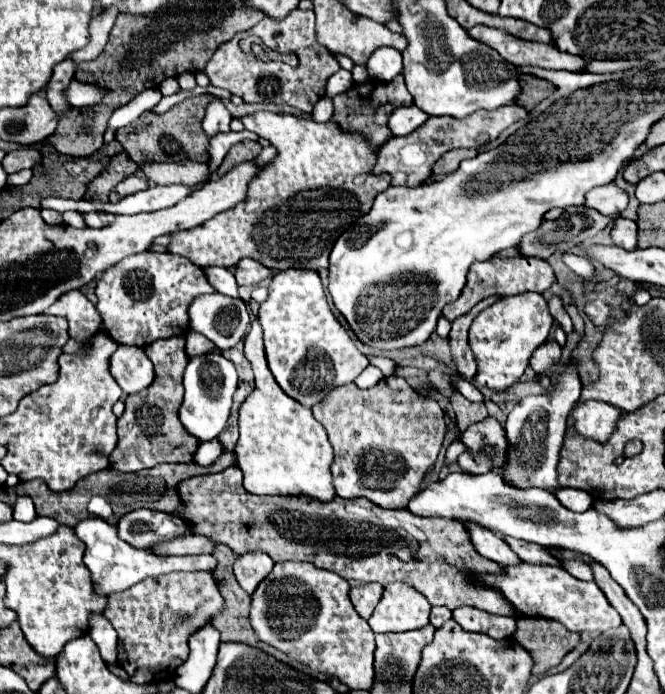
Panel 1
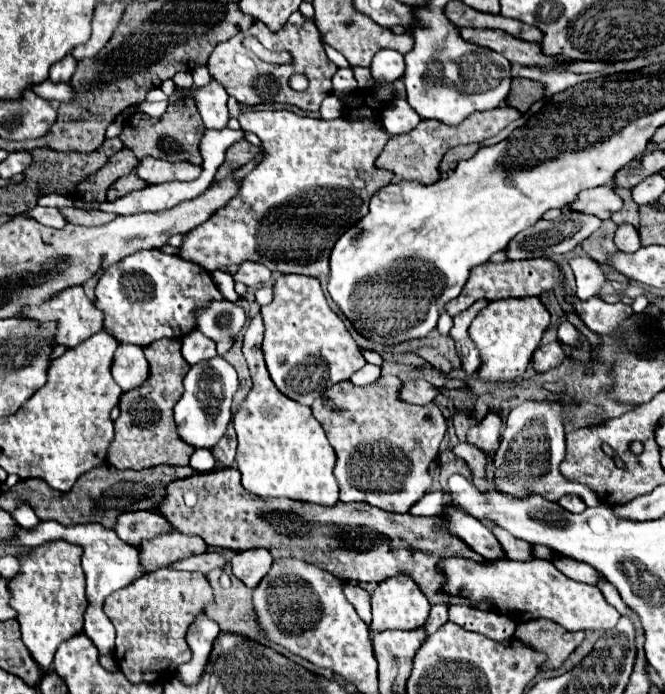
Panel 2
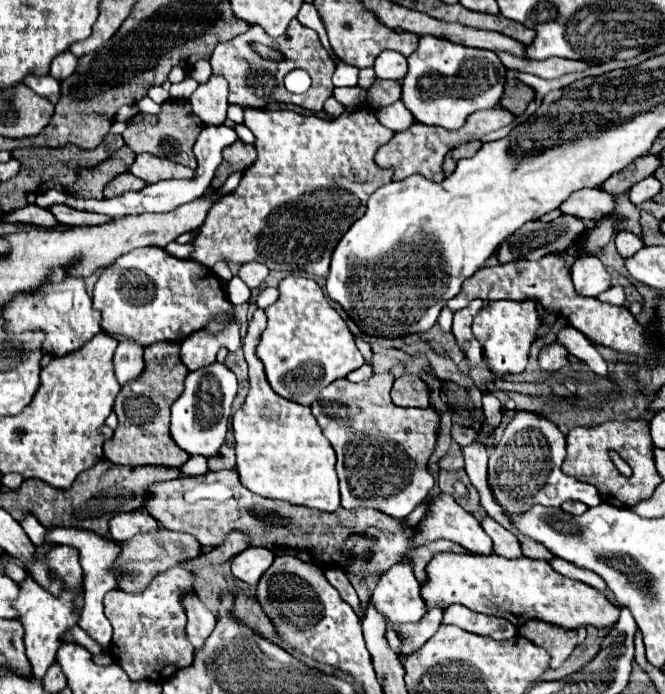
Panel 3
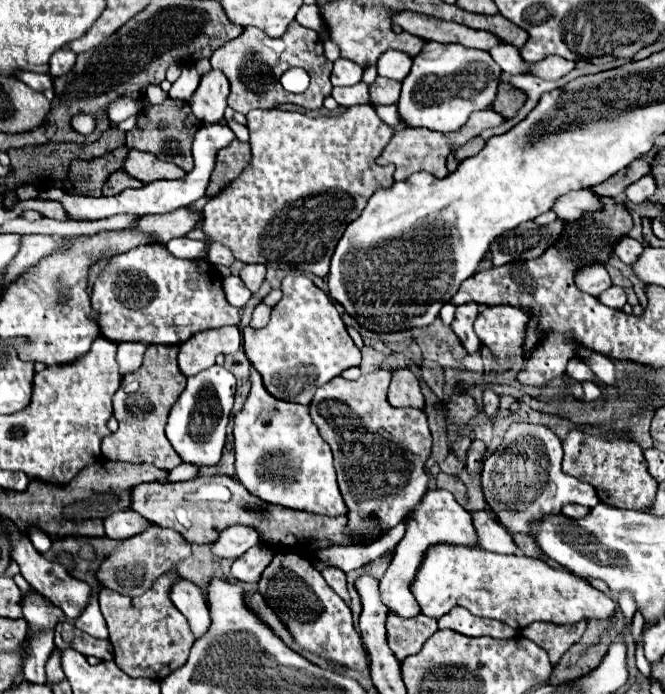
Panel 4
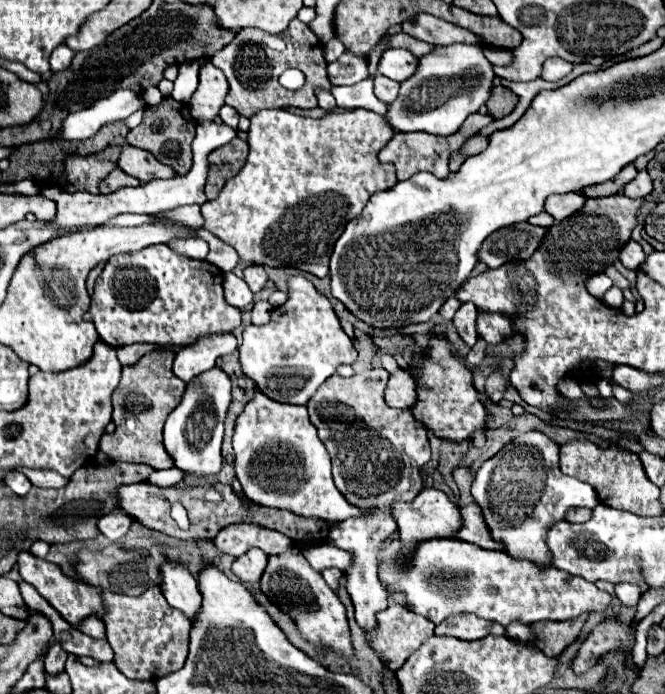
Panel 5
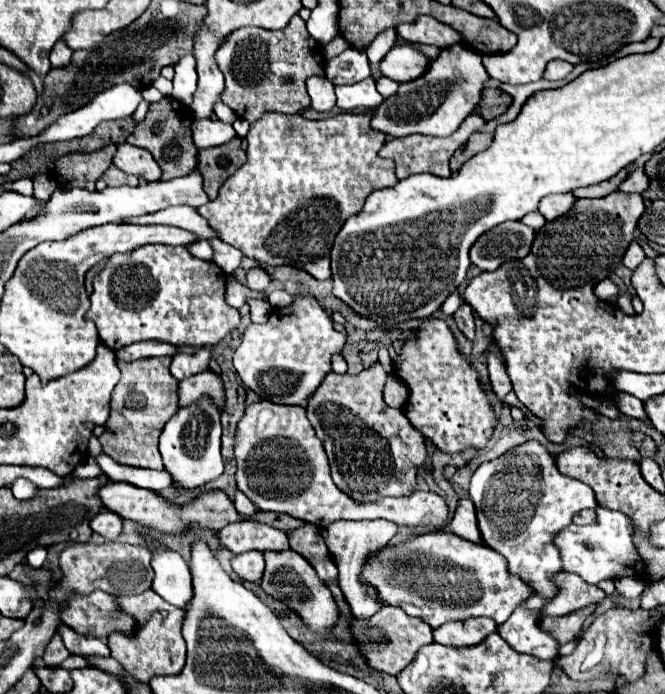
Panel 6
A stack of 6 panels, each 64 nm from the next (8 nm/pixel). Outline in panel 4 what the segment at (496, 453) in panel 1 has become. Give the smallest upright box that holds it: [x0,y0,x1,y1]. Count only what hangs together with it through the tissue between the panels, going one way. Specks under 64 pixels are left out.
[484,388,498,416]

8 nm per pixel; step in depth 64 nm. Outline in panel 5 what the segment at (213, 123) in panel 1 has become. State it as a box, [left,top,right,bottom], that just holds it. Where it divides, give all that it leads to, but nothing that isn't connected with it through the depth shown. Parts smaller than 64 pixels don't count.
[190,58,228,120]

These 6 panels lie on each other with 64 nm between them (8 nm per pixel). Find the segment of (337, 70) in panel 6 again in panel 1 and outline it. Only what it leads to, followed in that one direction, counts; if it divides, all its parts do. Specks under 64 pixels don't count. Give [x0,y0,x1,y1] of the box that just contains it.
[326,70,354,96]

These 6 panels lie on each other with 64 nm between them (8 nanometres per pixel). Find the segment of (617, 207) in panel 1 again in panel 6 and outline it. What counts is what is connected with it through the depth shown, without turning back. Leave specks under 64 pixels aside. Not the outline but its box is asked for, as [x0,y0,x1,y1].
[538,194,576,220]

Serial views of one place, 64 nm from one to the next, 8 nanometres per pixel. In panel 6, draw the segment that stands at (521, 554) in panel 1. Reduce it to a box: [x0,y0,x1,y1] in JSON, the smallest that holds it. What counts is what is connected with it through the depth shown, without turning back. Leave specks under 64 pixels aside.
[448,498,482,544]

